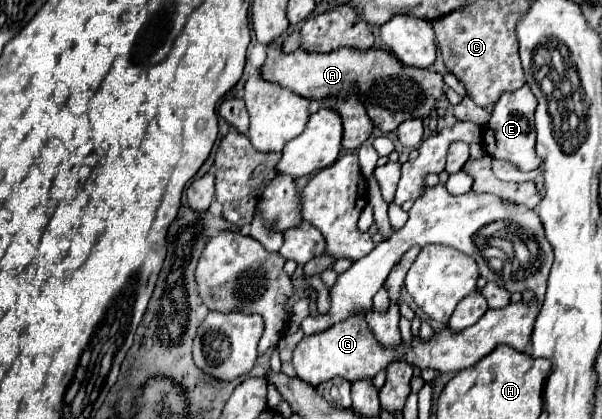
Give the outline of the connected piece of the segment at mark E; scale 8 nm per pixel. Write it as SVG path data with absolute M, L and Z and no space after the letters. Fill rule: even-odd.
M526 84L514 92L504 92L500 100L494 104L488 124L482 128L484 150L498 160L508 160L522 172L536 170L540 166L540 158L534 152L534 142L536 142L534 110L536 110L536 98Z

